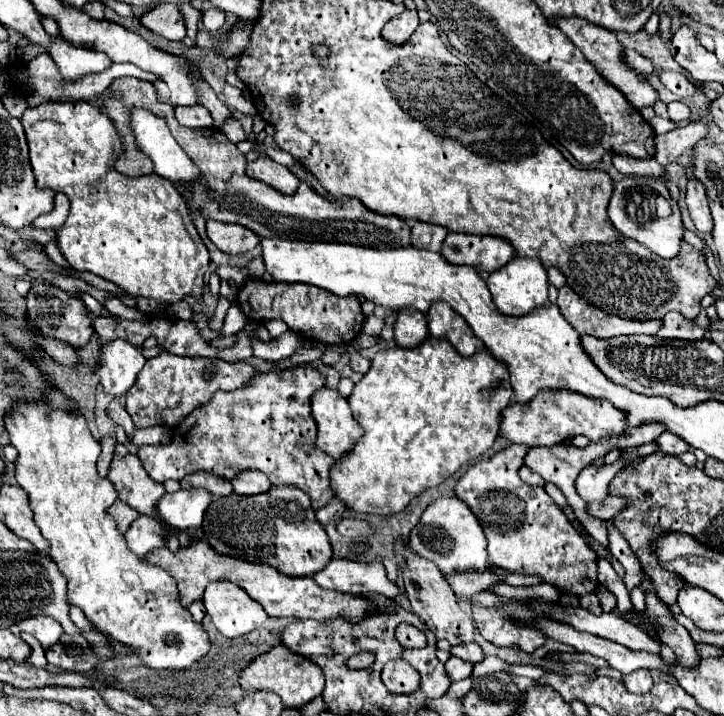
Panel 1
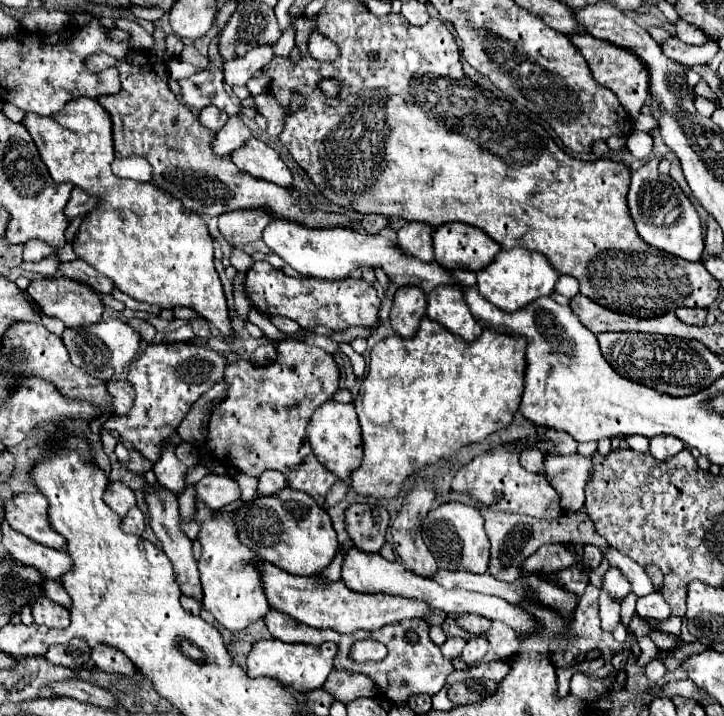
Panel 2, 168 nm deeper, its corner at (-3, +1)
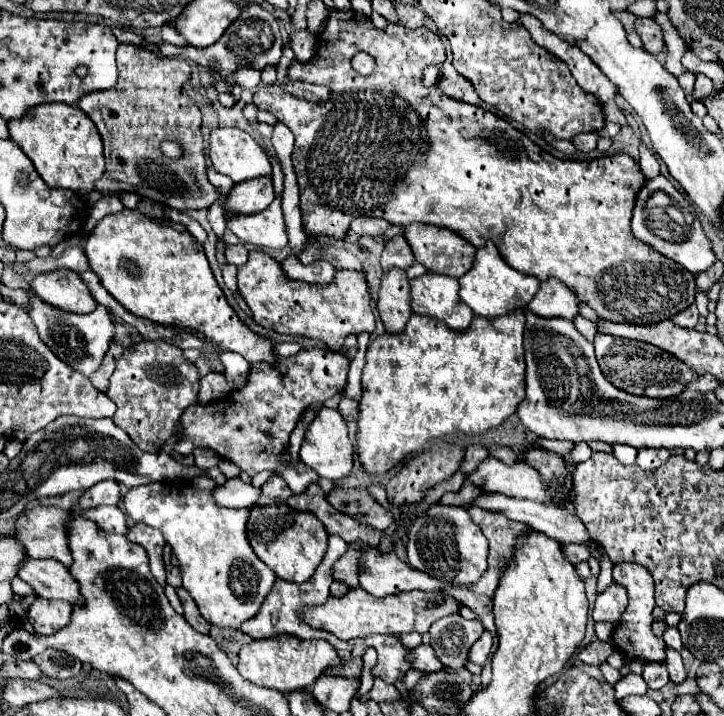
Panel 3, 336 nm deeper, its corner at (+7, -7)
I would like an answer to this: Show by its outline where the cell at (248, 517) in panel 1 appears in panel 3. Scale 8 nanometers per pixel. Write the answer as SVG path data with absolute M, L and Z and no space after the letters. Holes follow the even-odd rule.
M275 504L271 508L277 508L277 514L275 516L263 516L259 520L275 524L273 534L269 534L269 532L253 534L253 528L249 524L249 528L247 528L249 544L251 544L253 552L257 552L257 558L261 562L265 562L275 572L277 578L291 580L291 582L305 582L313 576L315 568L321 564L321 560L327 552L325 526L313 514L297 512L297 510L289 508L287 504Z

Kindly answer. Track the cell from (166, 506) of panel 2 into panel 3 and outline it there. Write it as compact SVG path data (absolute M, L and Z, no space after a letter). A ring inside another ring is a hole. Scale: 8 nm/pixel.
M179 586L179 588L175 588L177 590L177 596L179 596L179 600L181 600L181 604L183 604L183 608L185 608L185 620L197 630L197 632L201 632L201 634L209 634L209 628L211 628L211 624L199 614L199 610L197 610L197 606L195 606L195 602L193 602L193 598L189 596L189 592L185 592L185 588L183 586Z

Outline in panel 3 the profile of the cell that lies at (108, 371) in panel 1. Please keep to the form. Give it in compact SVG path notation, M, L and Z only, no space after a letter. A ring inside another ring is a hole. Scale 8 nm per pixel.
M29 292L29 296L31 296L29 316L35 322L41 340L59 356L59 360L63 360L65 364L69 364L73 370L81 372L83 376L89 378L93 372L97 372L103 356L115 342L115 326L109 318L109 312L103 306L97 306L91 314L79 316L79 314L61 312L57 308L41 302L33 292Z

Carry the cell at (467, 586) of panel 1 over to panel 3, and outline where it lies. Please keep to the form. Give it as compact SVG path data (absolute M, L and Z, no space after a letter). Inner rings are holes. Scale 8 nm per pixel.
M569 544L569 546L563 546L563 554L565 554L565 558L571 562L571 564L579 564L581 560L587 560L591 554L589 554L589 550L587 548L579 548L577 544Z

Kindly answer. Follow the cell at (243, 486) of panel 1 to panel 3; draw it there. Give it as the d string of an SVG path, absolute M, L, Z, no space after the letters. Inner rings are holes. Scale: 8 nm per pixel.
M271 476L263 486L261 486L261 492L265 496L271 496L271 498L289 498L293 492L289 490L289 486L283 482L281 476Z

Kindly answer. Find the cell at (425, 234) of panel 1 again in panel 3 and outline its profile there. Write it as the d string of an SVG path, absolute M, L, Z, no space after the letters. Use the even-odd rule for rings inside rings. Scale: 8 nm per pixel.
M397 234L385 244L385 250L381 254L381 268L383 272L389 272L391 268L401 268L407 270L415 262L415 256L409 248L409 242L405 240L403 234Z

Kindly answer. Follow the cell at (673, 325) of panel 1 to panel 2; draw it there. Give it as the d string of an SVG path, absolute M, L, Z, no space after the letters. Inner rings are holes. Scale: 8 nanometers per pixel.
M679 308L675 314L685 324L703 326L705 324L705 316L707 316L707 310L705 308Z

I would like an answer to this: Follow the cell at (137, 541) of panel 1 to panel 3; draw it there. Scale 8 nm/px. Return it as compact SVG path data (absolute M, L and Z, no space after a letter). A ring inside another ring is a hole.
M97 506L93 510L81 510L81 514L87 516L89 520L95 520L103 532L115 534L129 532L129 520L119 506Z

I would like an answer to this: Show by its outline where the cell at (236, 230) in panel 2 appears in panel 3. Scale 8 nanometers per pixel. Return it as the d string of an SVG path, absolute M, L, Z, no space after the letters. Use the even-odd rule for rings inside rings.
M271 178L261 180L247 180L233 186L233 192L229 192L229 198L225 200L225 214L229 212L241 212L243 216L265 210L275 200L273 182Z

